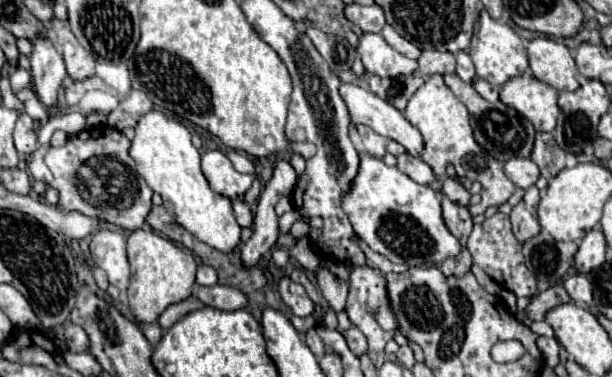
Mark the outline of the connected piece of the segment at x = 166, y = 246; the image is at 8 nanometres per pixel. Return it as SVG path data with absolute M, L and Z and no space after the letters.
M146 229L132 231L132 235L128 237L128 261L132 269L128 303L138 323L154 323L168 305L180 303L190 297L192 285L196 283L196 261L192 253L186 253L170 239L164 239Z

